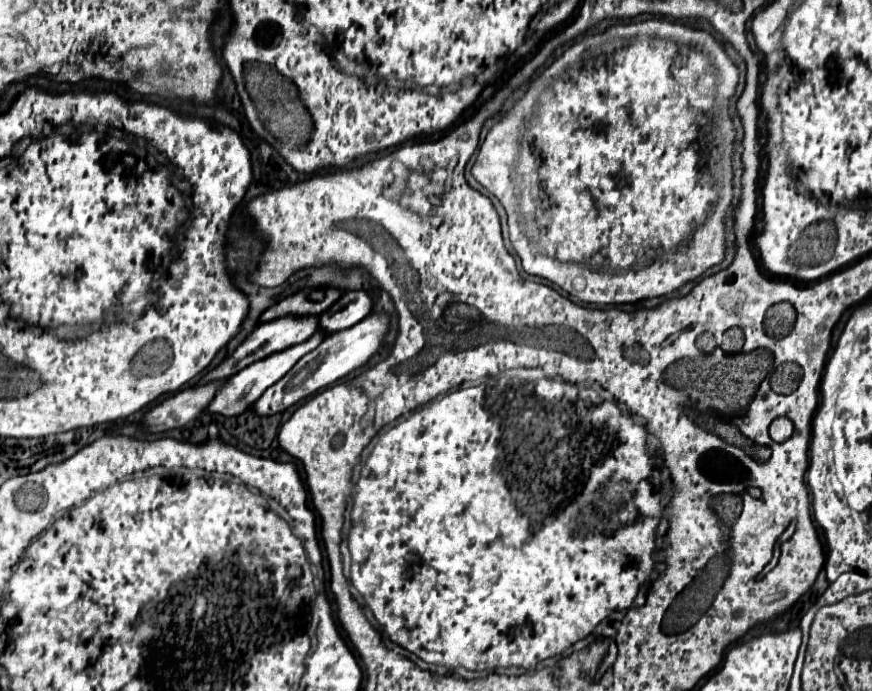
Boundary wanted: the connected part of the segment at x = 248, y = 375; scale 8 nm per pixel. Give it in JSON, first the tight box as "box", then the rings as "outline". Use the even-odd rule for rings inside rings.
{"box":[208,329,326,417],"outline":[[[320,329],[316,331],[308,341],[300,343],[300,345],[292,345],[284,351],[278,351],[278,353],[272,353],[270,357],[264,357],[260,361],[254,361],[250,363],[244,371],[238,371],[234,377],[228,379],[228,385],[224,385],[224,389],[220,393],[216,393],[214,401],[212,401],[212,407],[208,407],[210,413],[220,413],[220,415],[226,415],[226,417],[232,417],[232,415],[240,415],[242,411],[246,411],[246,407],[250,407],[252,403],[258,401],[258,397],[270,387],[274,385],[278,379],[282,379],[294,365],[300,357],[304,357],[306,353],[310,353],[312,349],[316,349],[324,339],[326,339],[326,331]]]}

